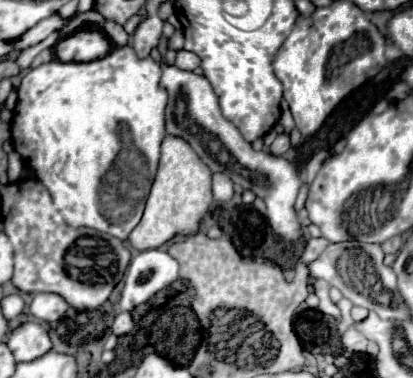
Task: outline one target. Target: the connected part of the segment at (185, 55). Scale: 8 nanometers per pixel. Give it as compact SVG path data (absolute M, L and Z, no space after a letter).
M178 50L176 52L176 66L182 70L194 70L200 66L200 58L194 52L188 50Z

